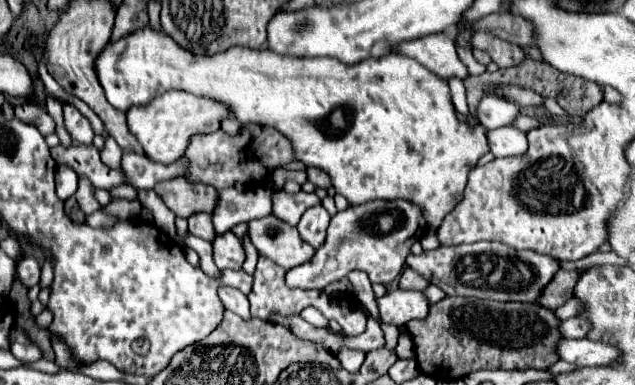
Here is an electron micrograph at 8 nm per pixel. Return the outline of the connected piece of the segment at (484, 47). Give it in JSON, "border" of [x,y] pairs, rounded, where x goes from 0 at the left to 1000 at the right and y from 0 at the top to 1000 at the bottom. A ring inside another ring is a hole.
{"border":[[[759,81],[746,86],[743,101],[740,101],[740,117],[743,117],[743,127],[765,132],[781,169],[794,164],[794,169],[784,169],[784,174],[803,174],[803,164],[816,169],[825,153],[825,138],[816,117],[787,106],[784,96],[778,96],[772,86],[759,86]]]}

